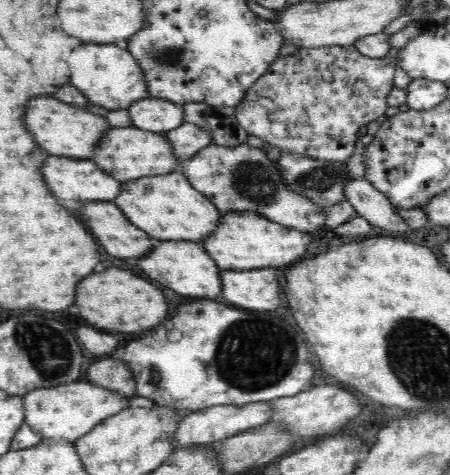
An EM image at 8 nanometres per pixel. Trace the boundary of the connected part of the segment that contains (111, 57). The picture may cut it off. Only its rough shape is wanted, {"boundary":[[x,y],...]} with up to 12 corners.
{"boundary":[[86,44],[70,54],[77,86],[93,104],[128,110],[150,98],[129,48]]}

